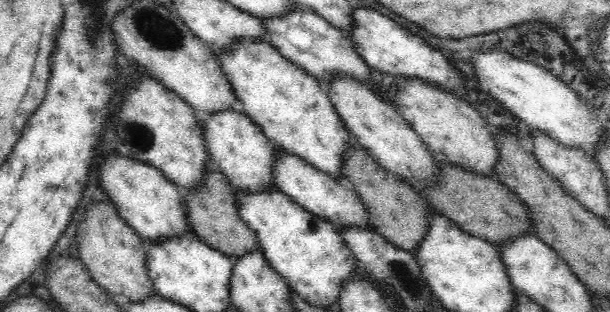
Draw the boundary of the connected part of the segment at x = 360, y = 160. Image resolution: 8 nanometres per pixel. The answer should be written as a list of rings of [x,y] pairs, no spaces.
[[[358,144],[344,152],[340,172],[356,186],[359,199],[368,210],[373,230],[397,248],[413,252],[428,231],[428,213],[434,212],[432,206],[427,204],[427,200],[419,196],[418,191],[407,181],[402,181],[397,175],[377,164]]]

